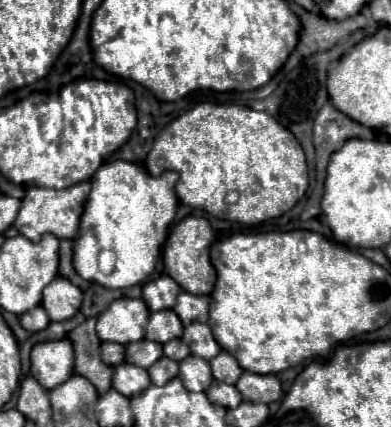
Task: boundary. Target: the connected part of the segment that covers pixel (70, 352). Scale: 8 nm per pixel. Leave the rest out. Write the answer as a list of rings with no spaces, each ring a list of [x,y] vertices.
[[[68,338],[38,342],[30,354],[32,376],[42,388],[52,390],[74,374],[74,348]]]

